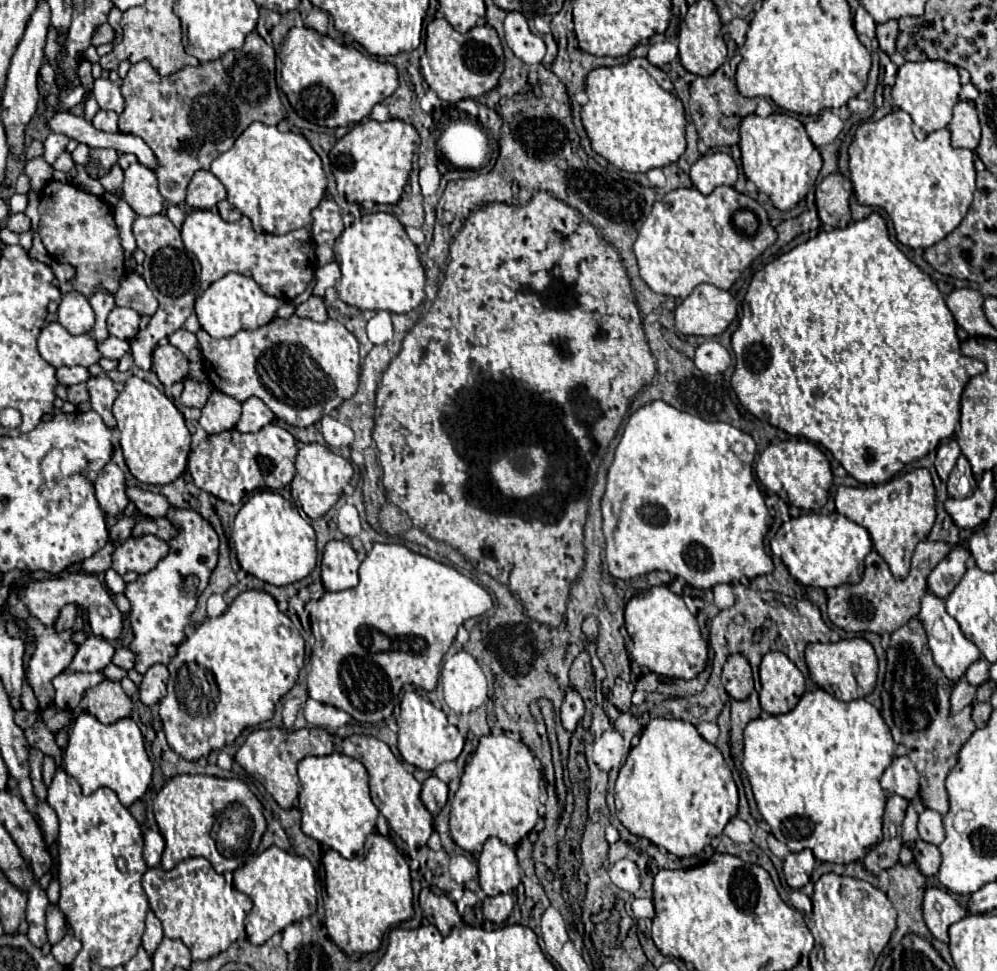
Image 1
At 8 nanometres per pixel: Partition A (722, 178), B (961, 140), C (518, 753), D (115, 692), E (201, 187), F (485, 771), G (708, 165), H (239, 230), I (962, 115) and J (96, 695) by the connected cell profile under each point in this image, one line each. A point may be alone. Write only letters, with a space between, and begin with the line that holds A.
A G
B I
C F
D J
E
H

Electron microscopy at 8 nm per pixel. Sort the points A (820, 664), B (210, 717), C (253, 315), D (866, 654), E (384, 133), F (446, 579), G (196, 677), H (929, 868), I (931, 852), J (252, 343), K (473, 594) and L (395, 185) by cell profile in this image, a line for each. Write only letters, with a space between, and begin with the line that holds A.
A D
B G
C
E L
F K
H I
J

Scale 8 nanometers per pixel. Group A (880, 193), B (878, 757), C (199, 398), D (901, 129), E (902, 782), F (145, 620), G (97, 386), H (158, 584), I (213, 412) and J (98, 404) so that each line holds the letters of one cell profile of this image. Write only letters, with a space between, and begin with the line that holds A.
A D
B
C
E
F H
G J
I

